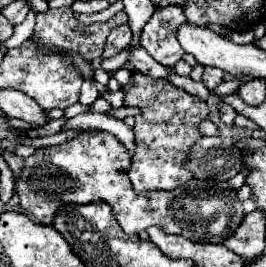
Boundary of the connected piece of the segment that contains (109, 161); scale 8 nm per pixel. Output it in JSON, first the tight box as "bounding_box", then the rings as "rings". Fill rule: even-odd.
{"bounding_box":[16,131,244,245],"rings":[[[100,131],[98,135],[82,133],[64,145],[44,147],[24,161],[24,171],[16,181],[20,205],[38,223],[50,225],[62,203],[104,201],[112,207],[124,233],[138,235],[140,231],[156,225],[164,229],[164,233],[218,245],[222,245],[232,235],[232,231],[240,227],[244,209],[238,199],[238,191],[232,189],[226,181],[220,183],[190,179],[188,185],[180,185],[180,189],[174,191],[148,191],[136,195],[128,179],[130,157],[130,151],[112,133],[106,131]]]}

